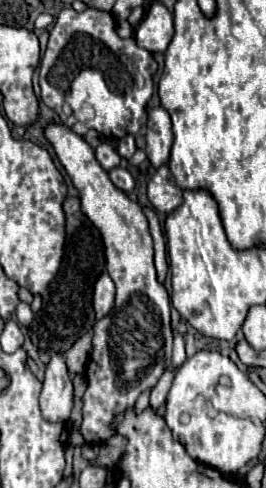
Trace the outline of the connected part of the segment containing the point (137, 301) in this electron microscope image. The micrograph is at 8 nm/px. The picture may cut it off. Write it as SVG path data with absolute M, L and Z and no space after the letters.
M55 122L45 124L43 134L55 148L59 162L79 190L83 214L103 236L107 272L117 286L113 310L93 328L93 352L85 370L87 390L83 396L81 434L85 442L103 444L115 434L111 420L125 408L133 406L143 390L153 388L171 362L173 336L169 322L169 294L155 274L153 240L141 206L125 196L123 190L113 186L109 174L95 160L95 152L83 136Z

